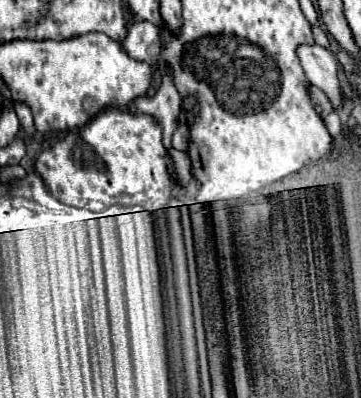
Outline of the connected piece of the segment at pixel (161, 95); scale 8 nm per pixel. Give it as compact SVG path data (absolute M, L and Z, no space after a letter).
M163 75L163 83L155 93L155 97L139 97L135 105L141 113L147 113L157 119L159 127L163 129L163 145L165 149L171 149L171 137L179 127L179 115L181 115L181 97L171 77Z

